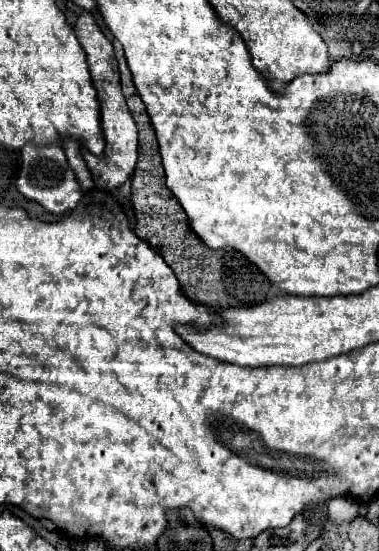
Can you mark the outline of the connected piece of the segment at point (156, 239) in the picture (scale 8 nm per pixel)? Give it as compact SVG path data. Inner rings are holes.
M138 94L128 98L128 108L138 124L140 142L138 142L138 166L132 174L132 208L136 216L134 232L140 240L148 242L152 250L160 252L166 264L174 270L180 290L188 300L200 302L210 308L232 308L232 306L252 306L266 300L270 290L270 280L254 266L250 260L234 248L220 248L210 250L188 226L186 214L178 206L174 194L166 188L164 168L160 162L158 142L154 136L154 128L146 114L146 106Z

